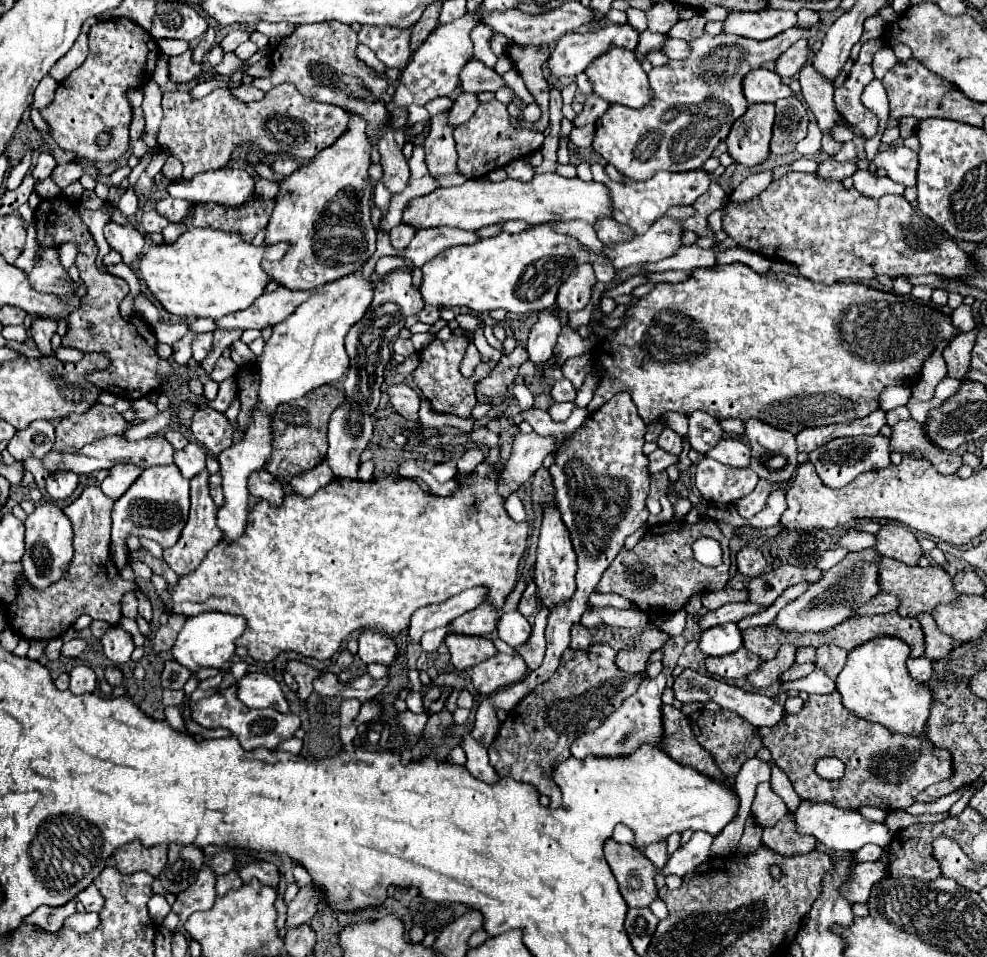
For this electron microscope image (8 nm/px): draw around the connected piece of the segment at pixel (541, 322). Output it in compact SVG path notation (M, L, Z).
M558 306L546 308L538 314L538 322L532 326L526 350L530 354L530 360L536 364L546 362L554 354L556 340L562 332L562 318L558 316Z

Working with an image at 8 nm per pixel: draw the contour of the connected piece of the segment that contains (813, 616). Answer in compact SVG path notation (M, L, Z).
M876 548L848 552L844 560L840 560L836 566L832 566L828 572L824 572L824 576L816 584L812 584L800 598L786 604L770 626L778 628L782 632L820 634L820 632L826 632L826 630L842 624L844 620L856 616L856 608L860 608L862 604L868 604L872 600L872 596L882 592L880 576L878 576L880 560L882 560L882 554Z

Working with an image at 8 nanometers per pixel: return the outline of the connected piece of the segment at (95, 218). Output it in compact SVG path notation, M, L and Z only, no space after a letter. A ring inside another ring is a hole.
M78 206L80 210L78 210L78 214L80 214L80 220L84 220L84 224L90 228L90 232L94 234L94 240L96 240L96 244L98 244L98 248L100 248L100 252L98 252L98 262L102 262L102 258L112 250L110 248L110 244L106 242L106 238L104 238L104 232L102 232L102 228L104 228L104 224L110 220L110 214L106 212L106 210L86 210L86 208L82 208L82 206Z

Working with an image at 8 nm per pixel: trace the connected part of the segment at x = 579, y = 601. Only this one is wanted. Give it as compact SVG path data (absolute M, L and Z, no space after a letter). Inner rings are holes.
M616 394L602 408L588 414L584 424L566 440L566 444L556 452L554 464L548 468L554 488L556 488L556 504L562 514L562 520L572 536L574 552L578 556L578 592L570 604L562 604L562 608L554 608L548 614L546 628L546 656L538 670L530 672L518 684L512 684L478 706L476 724L470 732L476 742L484 748L490 748L500 730L500 720L496 716L498 710L510 712L520 700L524 700L538 684L546 682L556 668L560 666L560 658L564 650L570 646L570 630L580 622L582 614L588 610L588 596L596 590L602 574L616 558L624 540L636 532L646 520L646 498L650 488L650 472L648 472L648 456L642 452L644 446L646 424L640 418L630 394Z

